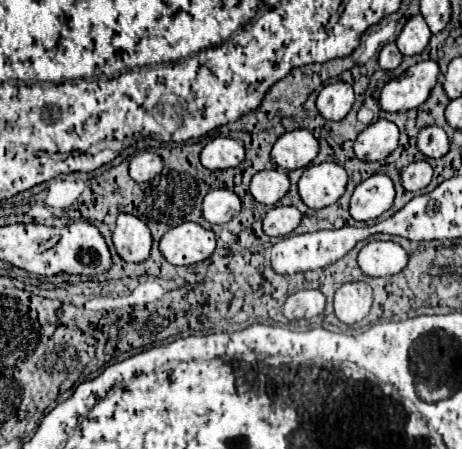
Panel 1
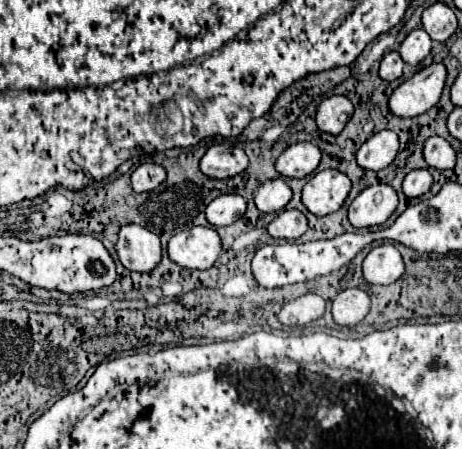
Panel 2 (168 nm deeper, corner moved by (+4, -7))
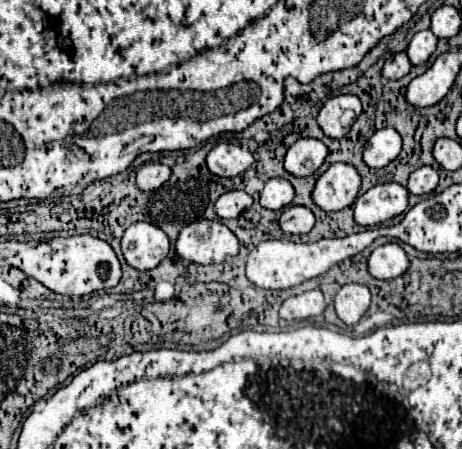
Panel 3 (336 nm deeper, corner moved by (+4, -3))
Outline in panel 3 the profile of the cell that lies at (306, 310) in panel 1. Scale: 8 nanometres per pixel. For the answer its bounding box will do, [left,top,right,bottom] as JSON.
[280,289,324,321]

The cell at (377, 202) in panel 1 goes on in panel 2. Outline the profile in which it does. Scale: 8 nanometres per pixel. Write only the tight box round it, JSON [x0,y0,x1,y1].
[348,185,398,229]

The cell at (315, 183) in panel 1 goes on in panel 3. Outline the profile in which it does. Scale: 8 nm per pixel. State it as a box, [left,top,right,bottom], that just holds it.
[312,163,362,211]

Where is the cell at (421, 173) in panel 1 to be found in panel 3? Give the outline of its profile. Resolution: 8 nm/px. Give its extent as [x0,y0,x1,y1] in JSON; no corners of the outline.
[408,167,438,195]

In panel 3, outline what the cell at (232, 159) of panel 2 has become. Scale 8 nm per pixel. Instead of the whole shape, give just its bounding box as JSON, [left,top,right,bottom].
[206,143,254,177]

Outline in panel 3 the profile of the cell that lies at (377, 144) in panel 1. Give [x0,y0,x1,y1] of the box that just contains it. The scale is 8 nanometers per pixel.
[364,127,402,167]

